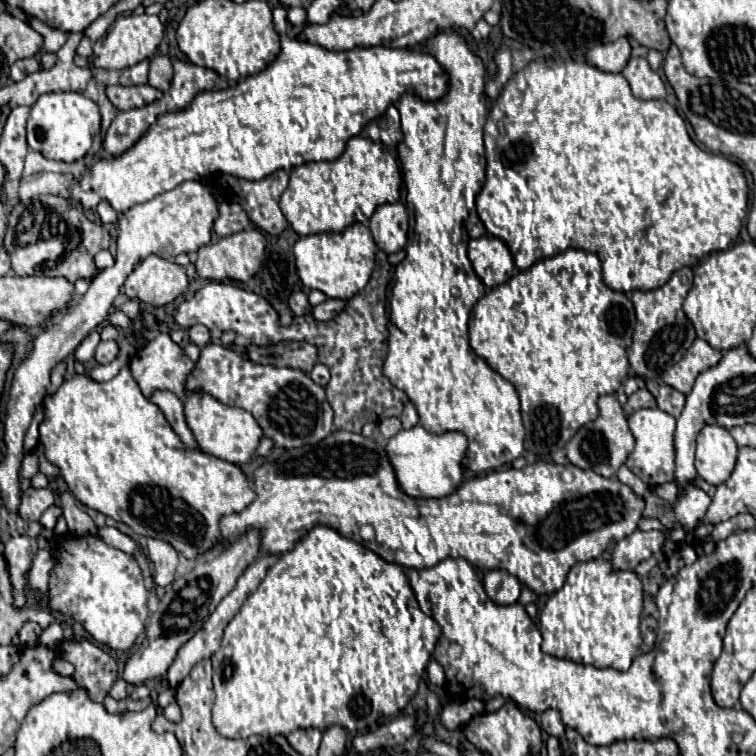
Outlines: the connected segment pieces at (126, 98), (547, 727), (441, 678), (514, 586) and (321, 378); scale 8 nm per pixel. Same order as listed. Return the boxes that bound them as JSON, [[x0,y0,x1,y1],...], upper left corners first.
[[106,85,162,109],[542,711,566,737],[427,658,446,686],[484,569,520,605],[310,363,330,385]]

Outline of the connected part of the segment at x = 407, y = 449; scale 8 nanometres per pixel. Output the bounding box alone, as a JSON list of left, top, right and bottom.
[384,425,468,499]

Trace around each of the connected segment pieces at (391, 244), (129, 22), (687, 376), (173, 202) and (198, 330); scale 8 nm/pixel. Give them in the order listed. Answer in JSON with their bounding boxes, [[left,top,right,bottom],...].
[[370,203,408,253],[92,13,164,69],[662,339,722,395],[114,181,218,279],[189,325,210,347]]

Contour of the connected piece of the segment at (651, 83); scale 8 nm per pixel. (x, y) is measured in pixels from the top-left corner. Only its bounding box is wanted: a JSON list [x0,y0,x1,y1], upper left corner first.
[622,59,666,99]

